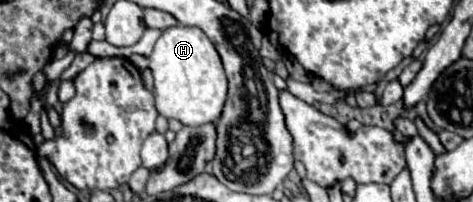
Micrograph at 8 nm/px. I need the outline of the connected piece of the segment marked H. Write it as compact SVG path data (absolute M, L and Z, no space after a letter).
M175 25L161 33L155 43L155 49L149 57L131 55L129 57L141 71L149 67L155 77L155 101L159 115L167 119L177 119L183 125L203 125L215 123L223 111L227 97L227 77L223 63L213 43L197 27Z

